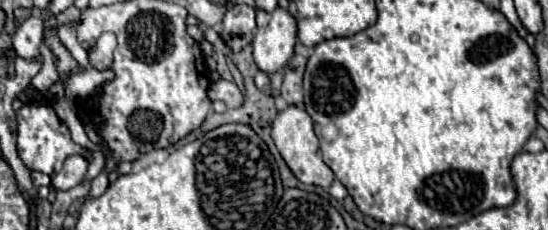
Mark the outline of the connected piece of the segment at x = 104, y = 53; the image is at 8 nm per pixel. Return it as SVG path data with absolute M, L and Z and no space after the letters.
M103 33L97 43L87 51L89 53L89 63L95 69L109 69L113 63L113 49L117 45L117 39L113 33Z

